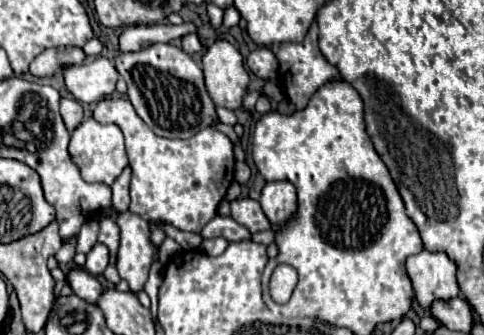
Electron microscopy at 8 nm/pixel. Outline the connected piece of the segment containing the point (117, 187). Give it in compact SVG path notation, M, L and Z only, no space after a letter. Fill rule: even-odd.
M125 167L123 173L115 179L115 183L111 185L113 189L113 209L123 213L129 209L129 181L131 181L131 169Z

